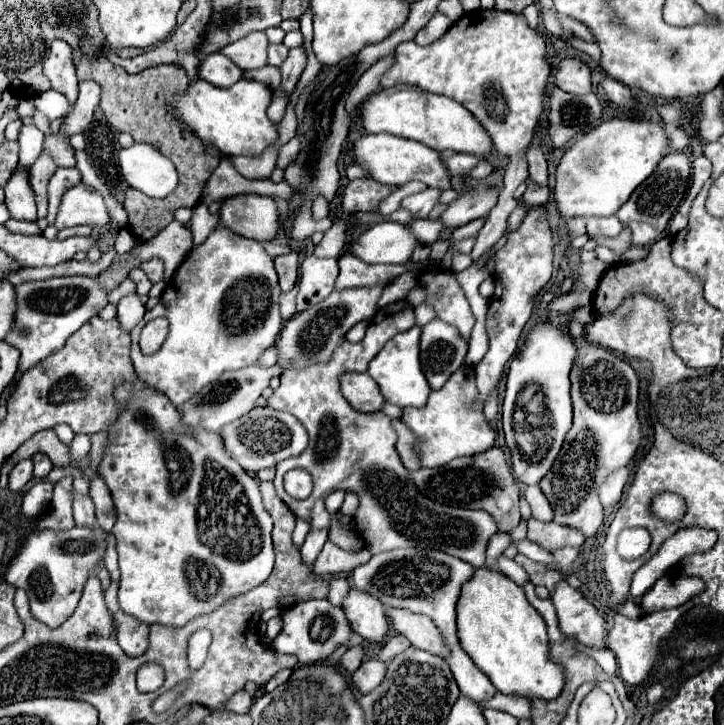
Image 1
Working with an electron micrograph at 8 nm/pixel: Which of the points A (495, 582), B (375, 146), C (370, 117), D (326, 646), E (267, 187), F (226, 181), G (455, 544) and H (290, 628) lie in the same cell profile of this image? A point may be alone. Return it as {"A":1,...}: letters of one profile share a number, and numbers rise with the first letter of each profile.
{"A":1,"B":2,"C":3,"D":4,"E":5,"F":5,"G":6,"H":4}

